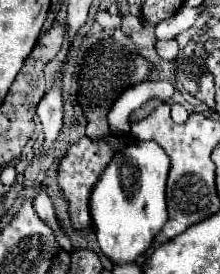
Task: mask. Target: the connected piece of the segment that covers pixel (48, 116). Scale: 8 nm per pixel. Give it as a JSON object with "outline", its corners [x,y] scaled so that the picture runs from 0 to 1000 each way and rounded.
{"outline":[[[305,208],[250,259],[241,318],[205,339],[205,354],[168,383],[168,420],[177,420],[177,442],[195,456],[195,485],[205,485],[205,522],[186,529],[186,551],[214,551],[241,529],[241,515],[259,507],[259,493],[286,464],[286,347],[277,347],[277,325],[286,325],[295,230],[305,230]]]}

